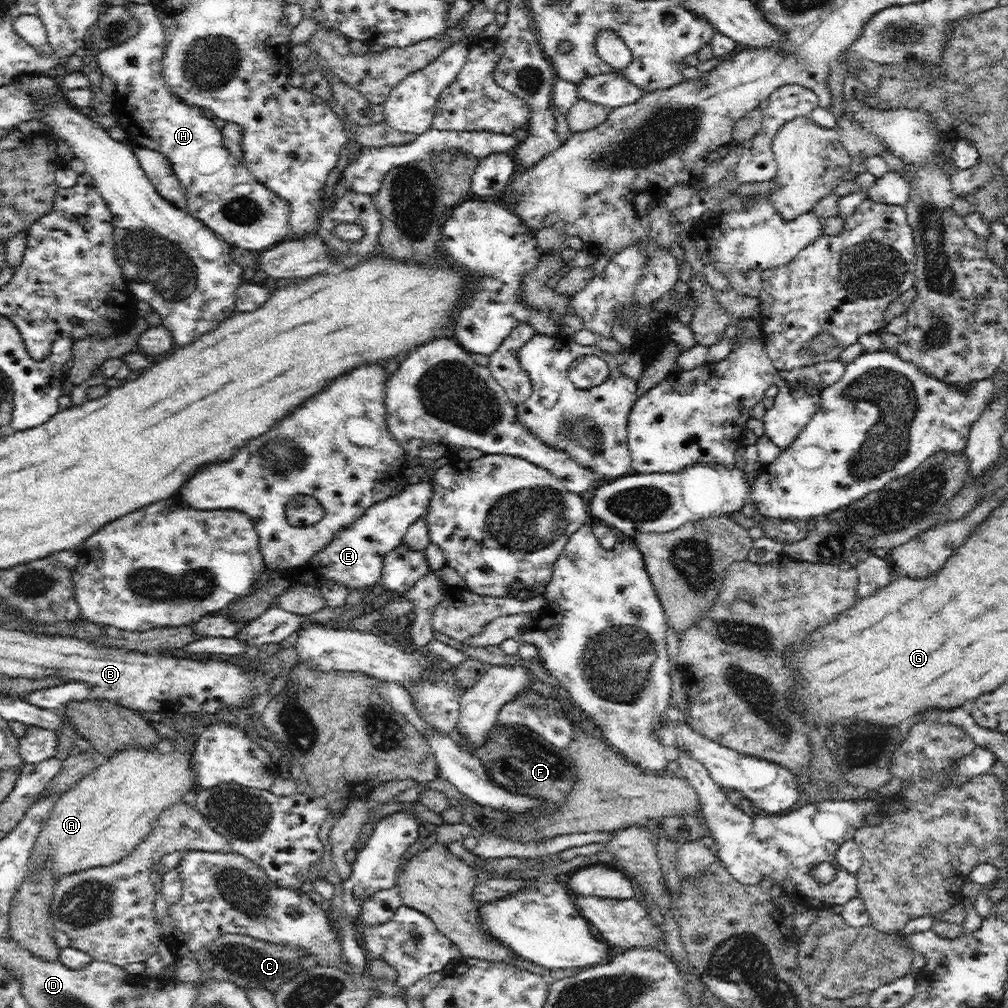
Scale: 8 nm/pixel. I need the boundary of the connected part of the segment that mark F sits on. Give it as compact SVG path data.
M497 722L487 741L476 745L472 752L481 759L491 779L514 794L535 796L559 804L569 796L573 782L578 781L575 764L567 749L554 746L522 724L502 725Z

